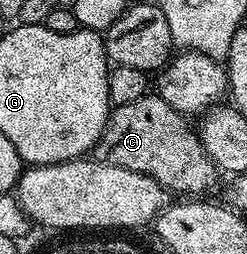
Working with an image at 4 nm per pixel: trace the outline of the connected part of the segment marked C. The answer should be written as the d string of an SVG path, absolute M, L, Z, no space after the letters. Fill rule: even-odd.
M149 94L137 98L135 102L126 102L126 106L115 106L108 113L108 121L98 138L94 149L95 159L110 166L122 166L126 170L134 170L138 174L146 174L154 178L169 193L181 192L184 198L200 198L216 184L218 169L215 162L206 154L197 131L187 124L185 117L174 106L165 102L159 94Z

